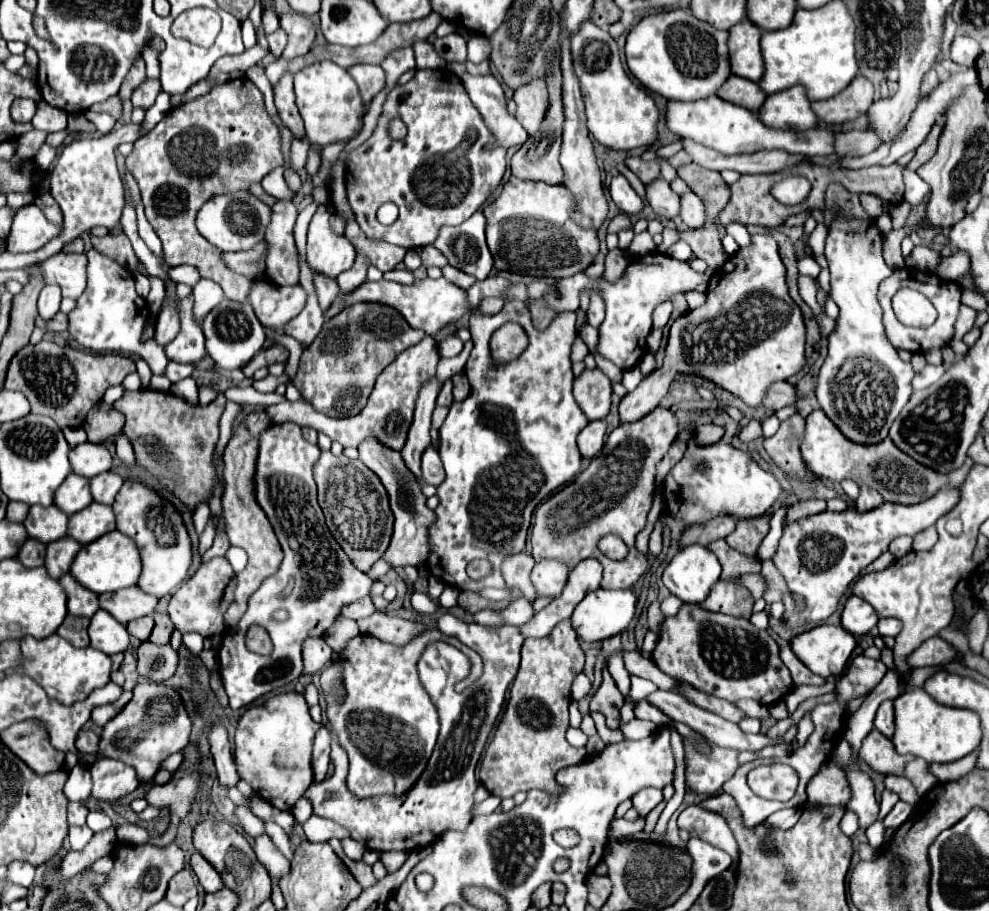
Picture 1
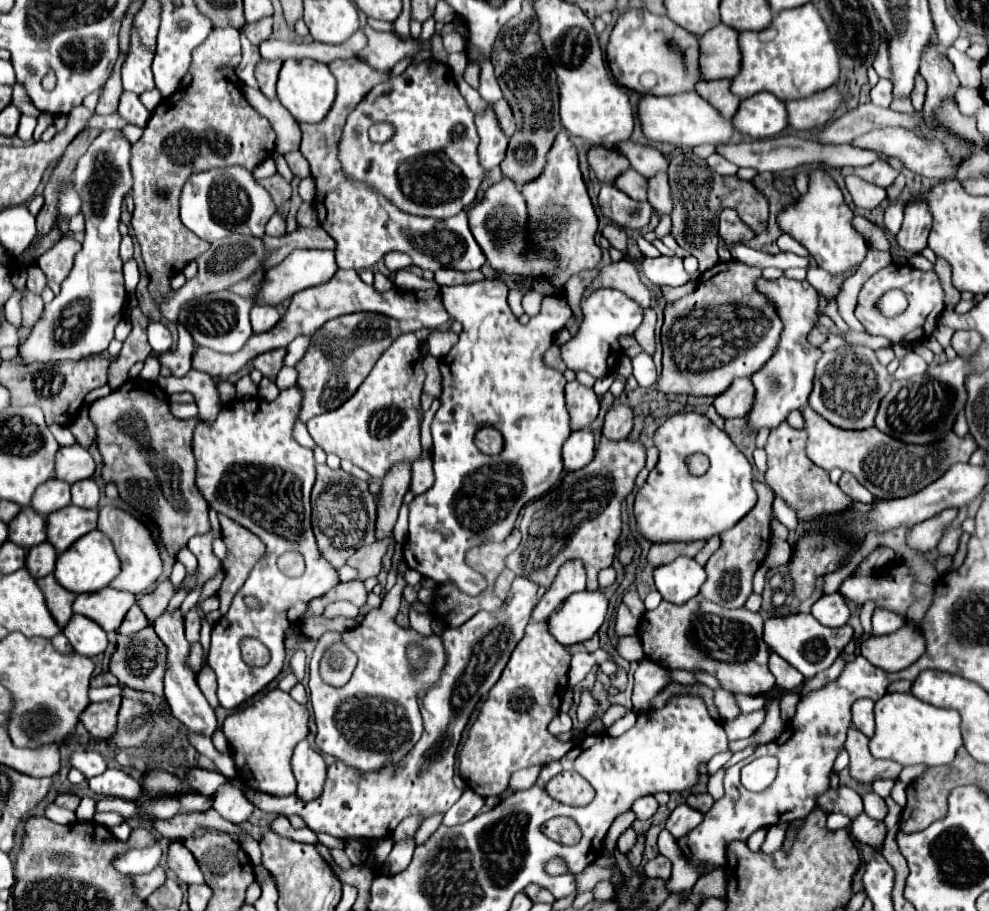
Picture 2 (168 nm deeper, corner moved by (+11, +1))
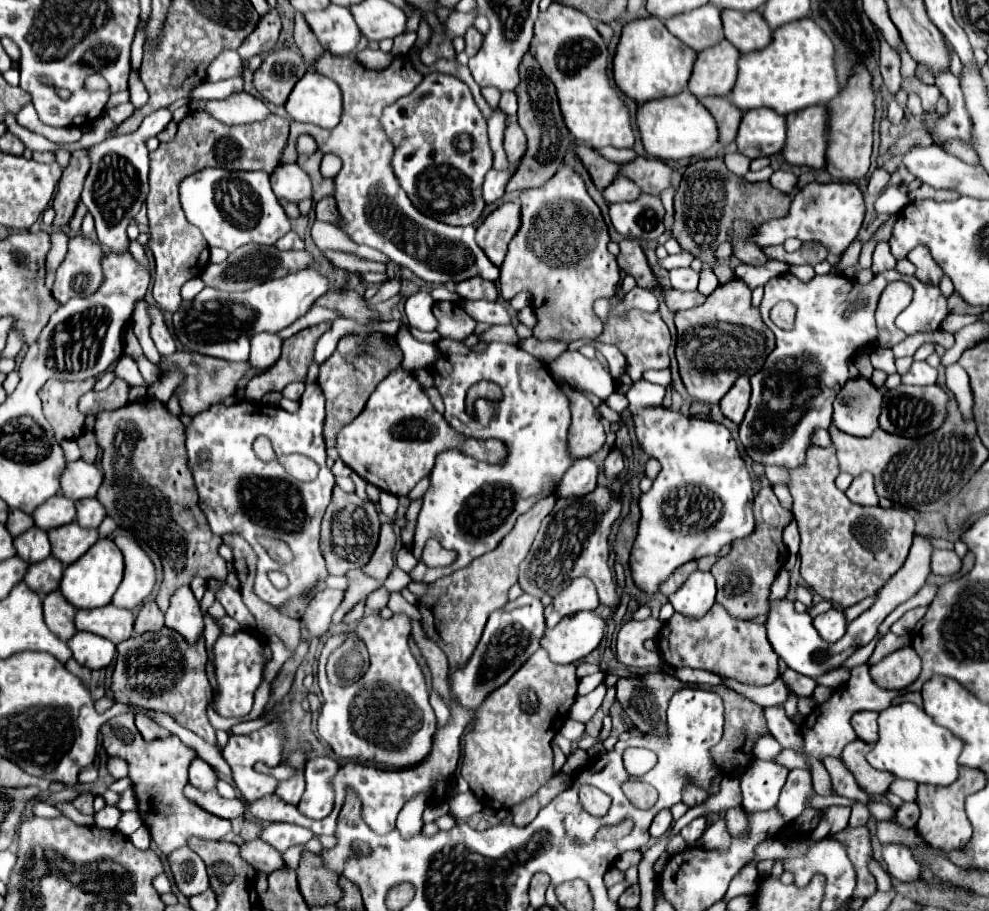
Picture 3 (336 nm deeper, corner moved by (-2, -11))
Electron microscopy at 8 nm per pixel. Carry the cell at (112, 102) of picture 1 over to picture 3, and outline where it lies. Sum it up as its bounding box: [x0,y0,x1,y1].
[107,103,133,123]

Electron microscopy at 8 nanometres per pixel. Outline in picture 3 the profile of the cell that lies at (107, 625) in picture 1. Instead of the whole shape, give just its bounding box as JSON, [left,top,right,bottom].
[67,631,117,669]

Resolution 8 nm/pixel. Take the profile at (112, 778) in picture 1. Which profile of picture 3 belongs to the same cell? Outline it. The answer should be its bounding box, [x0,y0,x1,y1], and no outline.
[117,787,137,811]

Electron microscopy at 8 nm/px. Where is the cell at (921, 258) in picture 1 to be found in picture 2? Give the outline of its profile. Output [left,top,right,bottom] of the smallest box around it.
[852,217,890,251]

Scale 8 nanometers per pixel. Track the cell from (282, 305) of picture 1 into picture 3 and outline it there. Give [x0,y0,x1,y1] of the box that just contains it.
[251,333,281,369]

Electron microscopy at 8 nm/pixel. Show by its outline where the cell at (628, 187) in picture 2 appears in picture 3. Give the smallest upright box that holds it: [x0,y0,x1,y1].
[605,177,641,203]

